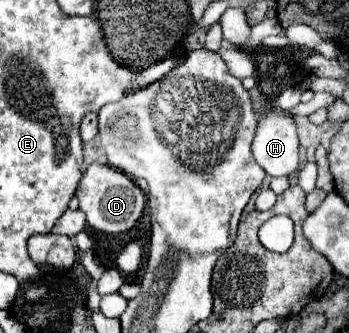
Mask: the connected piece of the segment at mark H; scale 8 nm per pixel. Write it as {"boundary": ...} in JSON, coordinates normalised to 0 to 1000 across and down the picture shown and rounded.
{"boundary":[[[768,333],[739,351],[739,399],[722,429],[734,489],[779,532],[837,532],[860,514],[854,411],[842,351],[819,333]]]}

